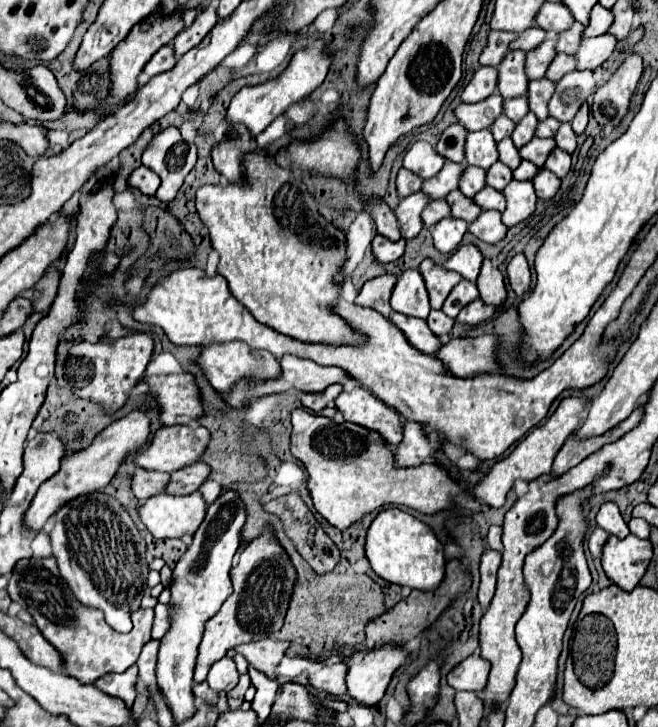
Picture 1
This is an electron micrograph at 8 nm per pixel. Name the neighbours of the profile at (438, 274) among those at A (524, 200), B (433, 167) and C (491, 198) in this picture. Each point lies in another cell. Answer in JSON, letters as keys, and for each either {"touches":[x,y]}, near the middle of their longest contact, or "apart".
{"A":"apart","B":"apart","C":"apart"}

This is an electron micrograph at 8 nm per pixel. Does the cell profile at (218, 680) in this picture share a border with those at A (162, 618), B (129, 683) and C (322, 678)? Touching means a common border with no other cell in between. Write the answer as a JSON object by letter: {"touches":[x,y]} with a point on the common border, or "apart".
{"A":"apart","B":"apart","C":"apart"}

